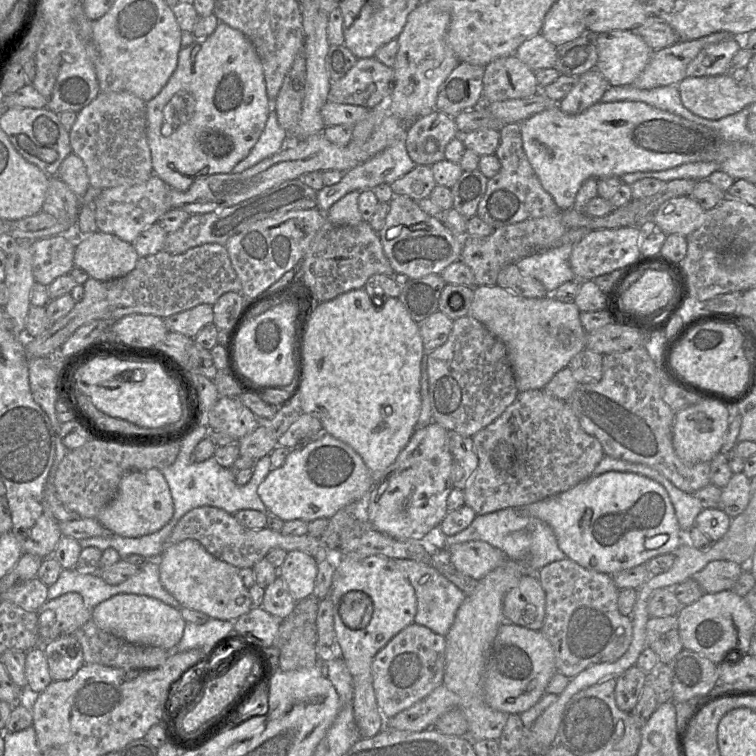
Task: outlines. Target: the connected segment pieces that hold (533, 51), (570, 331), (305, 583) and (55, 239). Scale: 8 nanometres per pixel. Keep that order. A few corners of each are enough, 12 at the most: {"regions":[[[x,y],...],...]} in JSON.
{"regions":[[[539,33],[514,55],[534,72],[554,68],[557,46]],[[475,286],[467,316],[506,347],[519,392],[586,348],[574,303]],[[287,553],[279,577],[297,602],[315,595],[318,562]],[[75,242],[31,243],[36,282],[50,285],[74,267]]]}

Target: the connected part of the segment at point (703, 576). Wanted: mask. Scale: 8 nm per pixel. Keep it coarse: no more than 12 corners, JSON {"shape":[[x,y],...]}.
{"shape":[[709,562],[691,578],[704,593],[731,590],[748,566]]}

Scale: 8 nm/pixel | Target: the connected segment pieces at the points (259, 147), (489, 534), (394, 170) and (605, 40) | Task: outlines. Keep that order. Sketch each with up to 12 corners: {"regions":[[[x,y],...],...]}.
{"regions":[[[271,109],[264,130],[231,173],[243,172],[289,143]],[[518,508],[476,515],[445,538],[474,540],[535,575],[566,558],[552,528]],[[400,139],[317,191],[327,212],[347,193],[390,185],[415,168]],[[632,30],[597,34],[595,69],[632,85],[653,50]]]}

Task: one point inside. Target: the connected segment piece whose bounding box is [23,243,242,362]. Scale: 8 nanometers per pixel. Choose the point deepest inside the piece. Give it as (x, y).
(163, 284)

